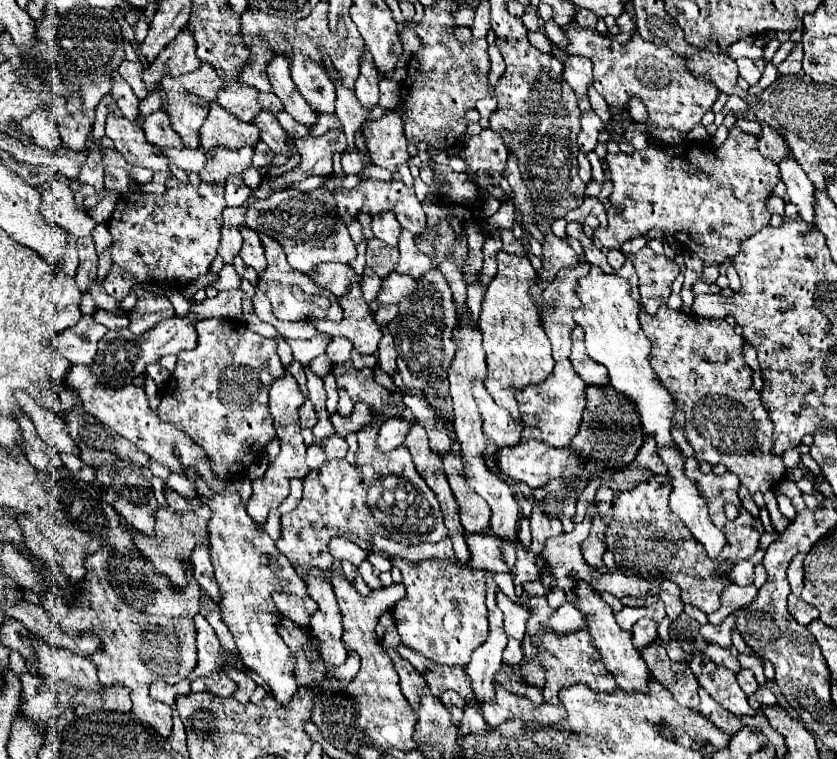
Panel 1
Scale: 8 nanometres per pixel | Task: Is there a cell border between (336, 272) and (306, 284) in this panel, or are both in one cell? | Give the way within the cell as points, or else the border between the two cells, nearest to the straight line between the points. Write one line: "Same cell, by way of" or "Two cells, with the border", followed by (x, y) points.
Two cells, with the border (310, 277), (317, 287), (326, 289), (328, 292), (336, 295), (337, 298)

